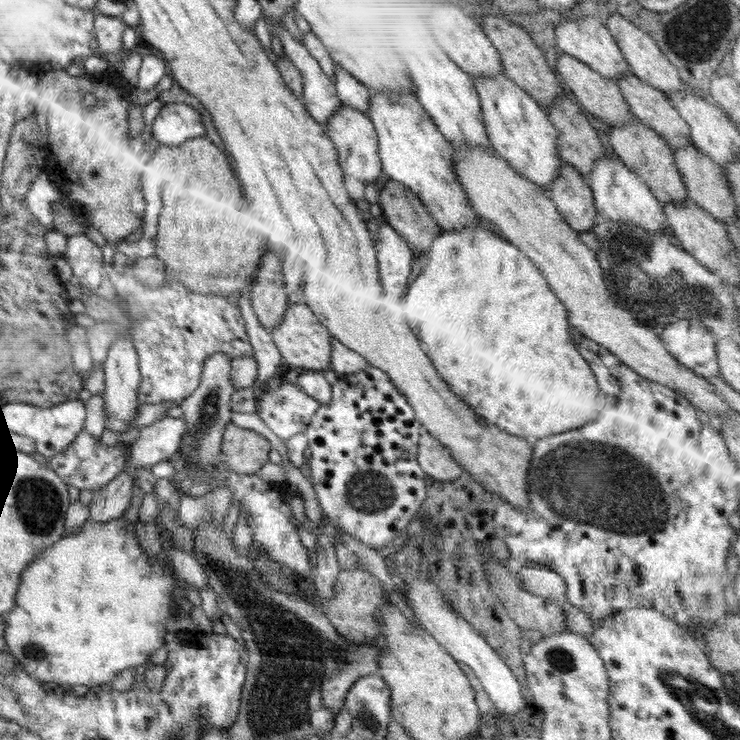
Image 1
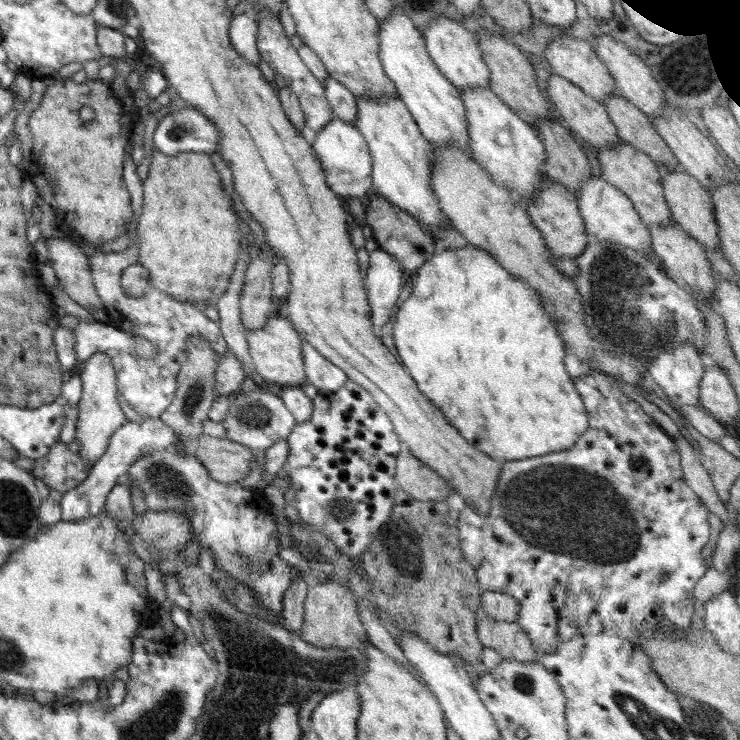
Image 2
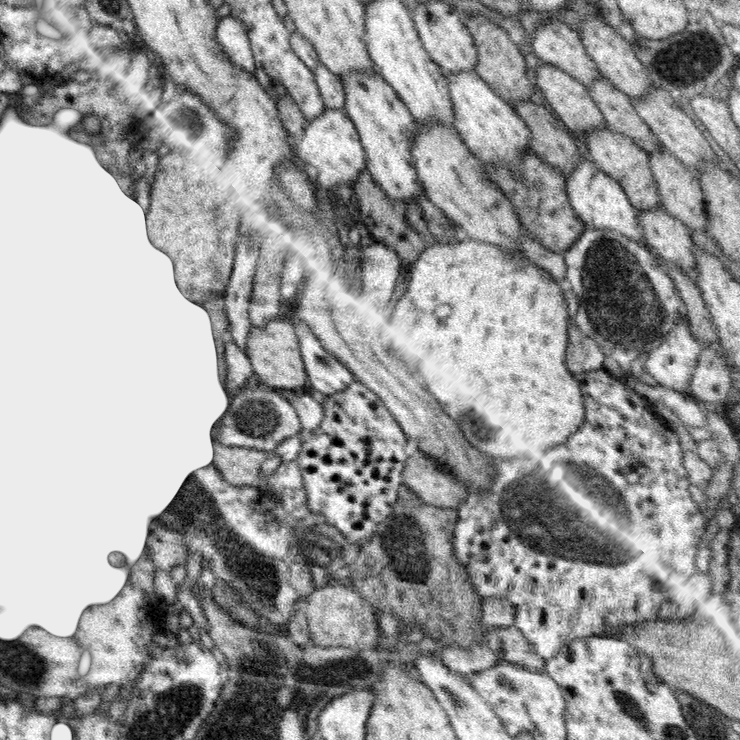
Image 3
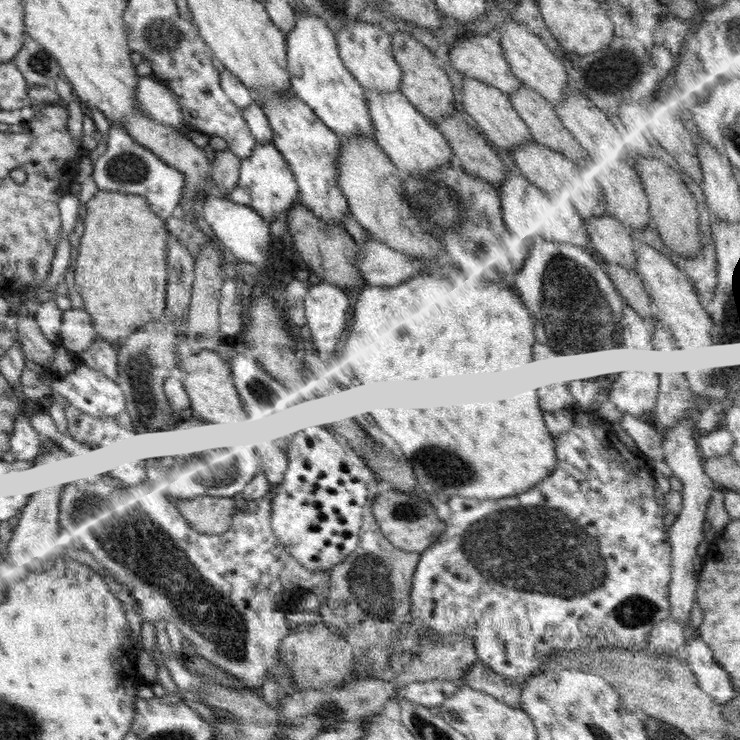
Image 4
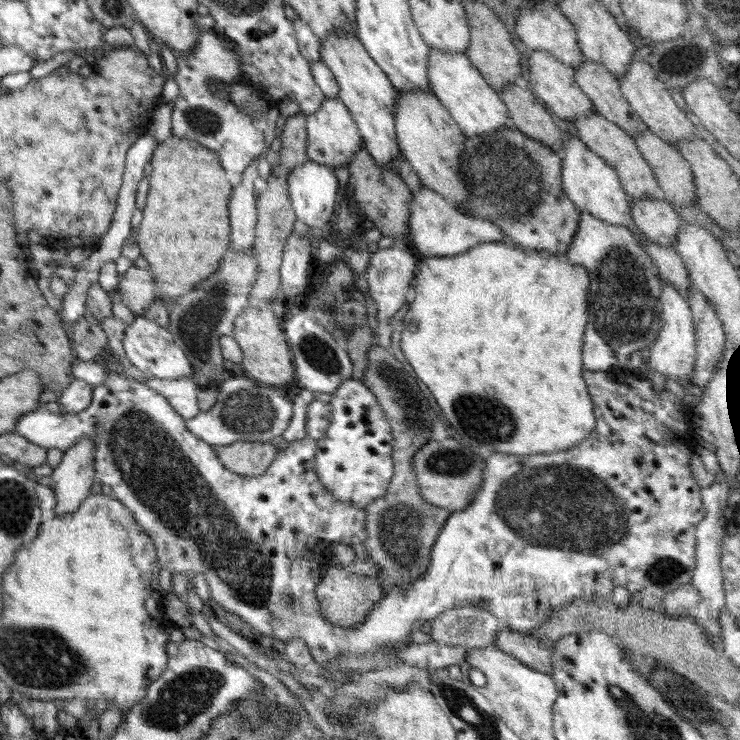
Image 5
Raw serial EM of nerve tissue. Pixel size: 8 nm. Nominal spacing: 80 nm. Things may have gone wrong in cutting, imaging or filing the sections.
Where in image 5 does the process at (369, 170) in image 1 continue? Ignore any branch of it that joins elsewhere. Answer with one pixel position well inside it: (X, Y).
(333, 137)

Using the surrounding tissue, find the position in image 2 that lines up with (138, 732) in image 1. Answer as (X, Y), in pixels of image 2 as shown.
(100, 739)

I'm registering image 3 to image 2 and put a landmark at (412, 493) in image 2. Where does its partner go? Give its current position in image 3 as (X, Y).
(416, 497)

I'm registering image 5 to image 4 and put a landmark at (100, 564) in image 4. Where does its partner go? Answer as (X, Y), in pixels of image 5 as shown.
(131, 505)

